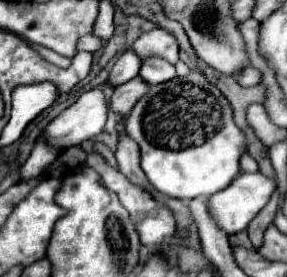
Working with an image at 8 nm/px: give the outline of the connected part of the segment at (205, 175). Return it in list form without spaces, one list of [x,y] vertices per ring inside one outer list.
[[[198,72],[184,78],[150,86],[146,94],[134,104],[126,120],[128,136],[140,146],[140,166],[156,190],[166,196],[192,200],[198,196],[212,196],[224,190],[240,172],[240,156],[246,152],[244,132],[232,120],[232,108],[222,92]]]

